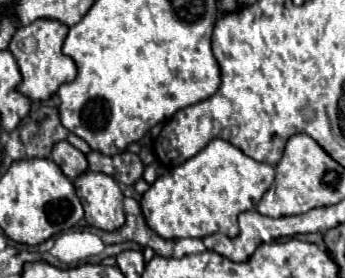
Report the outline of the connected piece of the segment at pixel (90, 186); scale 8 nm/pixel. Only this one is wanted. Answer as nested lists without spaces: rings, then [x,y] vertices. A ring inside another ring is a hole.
[[[87,170],[73,180],[77,196],[85,210],[85,220],[89,226],[113,232],[125,224],[123,212],[123,192],[119,184],[101,172]]]

